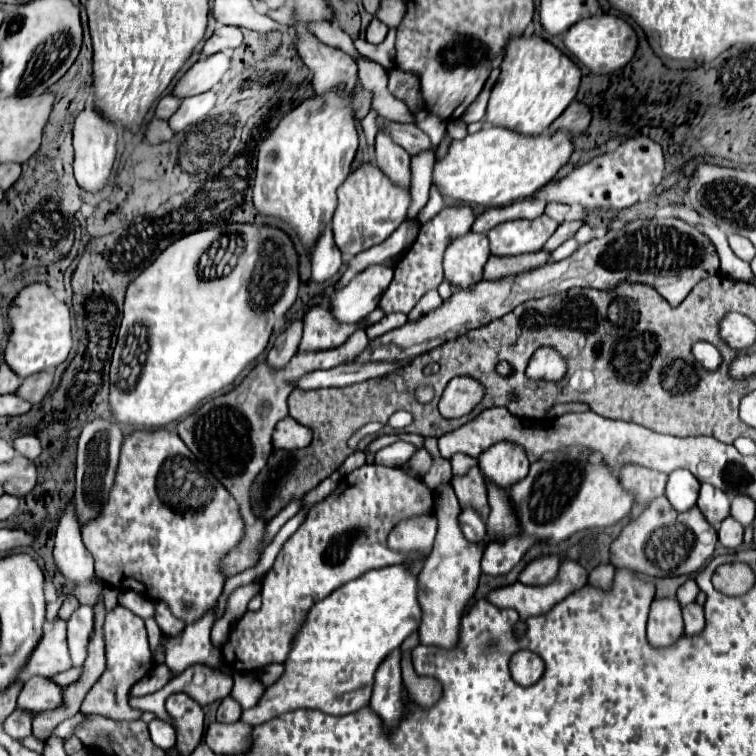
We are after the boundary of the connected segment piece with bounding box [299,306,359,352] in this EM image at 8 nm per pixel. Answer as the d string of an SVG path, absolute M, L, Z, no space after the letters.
M315 306L305 314L299 352L317 352L317 350L337 348L357 328L359 328L359 324L355 324L355 328L351 328L351 324L345 324L345 326L335 324L335 320L331 320L331 312L327 312L327 308Z

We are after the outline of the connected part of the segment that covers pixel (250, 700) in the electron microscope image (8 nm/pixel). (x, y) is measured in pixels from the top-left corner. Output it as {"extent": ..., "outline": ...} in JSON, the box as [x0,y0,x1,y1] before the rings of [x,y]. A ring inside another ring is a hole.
{"extent":[231,674,265,710],"outline":[[[235,674],[235,686],[231,698],[237,700],[243,710],[253,708],[263,694],[265,694],[265,686],[255,674]]]}

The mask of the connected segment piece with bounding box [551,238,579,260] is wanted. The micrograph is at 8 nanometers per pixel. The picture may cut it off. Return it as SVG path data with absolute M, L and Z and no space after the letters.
M569 238L567 242L563 242L557 250L553 250L551 252L551 260L563 260L563 258L567 258L567 256L571 256L575 250L577 250L577 242L573 240L573 238Z

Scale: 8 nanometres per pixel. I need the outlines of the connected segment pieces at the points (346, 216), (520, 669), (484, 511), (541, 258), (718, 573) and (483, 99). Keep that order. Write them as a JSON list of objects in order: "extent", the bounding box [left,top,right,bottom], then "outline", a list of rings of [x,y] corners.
[{"extent":[331,162,411,256],"outline":[[[371,162],[347,176],[347,180],[339,186],[337,198],[339,204],[331,222],[331,230],[337,248],[345,256],[357,256],[359,252],[381,244],[405,220],[407,208],[411,204],[411,194],[395,188],[391,180],[387,180],[387,176],[383,176],[383,172],[379,172],[379,168]]]},{"extent":[511,650,545,686],"outline":[[[519,650],[511,658],[511,676],[521,686],[533,686],[541,680],[545,672],[545,662],[529,650]]]},{"extent":[451,468,491,520],"outline":[[[471,468],[467,476],[463,478],[457,478],[453,476],[451,480],[453,488],[455,488],[455,494],[459,498],[459,504],[463,508],[473,508],[475,512],[481,514],[483,520],[487,520],[489,512],[491,512],[491,506],[489,506],[489,500],[487,500],[487,484],[485,484],[485,476],[479,472],[479,468]]]},{"extent":[485,250,549,280],"outline":[[[539,250],[533,254],[523,254],[523,256],[507,256],[507,258],[497,258],[491,256],[487,266],[485,266],[485,280],[495,280],[495,278],[505,278],[513,276],[531,268],[537,268],[539,264],[549,262],[549,254]]]},{"extent":[713,564,755,594],"outline":[[[723,564],[715,570],[713,576],[713,584],[719,592],[723,594],[743,594],[751,588],[755,576],[751,572],[751,568],[747,568],[745,564]]]},{"extent":[461,90,489,124],"outline":[[[483,90],[481,96],[477,96],[477,100],[463,112],[461,118],[463,118],[467,124],[471,124],[471,122],[481,122],[483,114],[485,114],[485,108],[487,108],[487,100],[489,100],[489,90]]]}]

